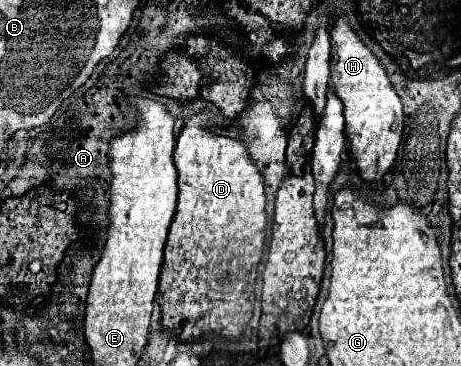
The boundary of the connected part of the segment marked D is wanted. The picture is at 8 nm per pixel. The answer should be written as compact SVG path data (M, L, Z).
M206 108L196 112L182 128L174 162L178 168L178 208L170 224L160 274L162 326L174 330L180 340L198 340L204 332L216 330L226 338L238 338L254 310L254 280L264 248L266 212L264 212L264 176L248 154L248 144L240 138L228 138L208 130L214 114Z

